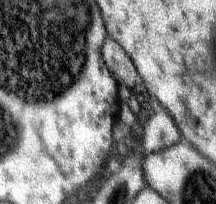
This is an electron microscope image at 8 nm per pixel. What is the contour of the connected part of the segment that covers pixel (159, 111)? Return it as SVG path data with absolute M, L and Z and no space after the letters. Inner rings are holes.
M151 97L149 103L152 112L143 124L143 138L141 138L141 146L145 148L147 155L173 146L183 138L165 107L155 97Z

